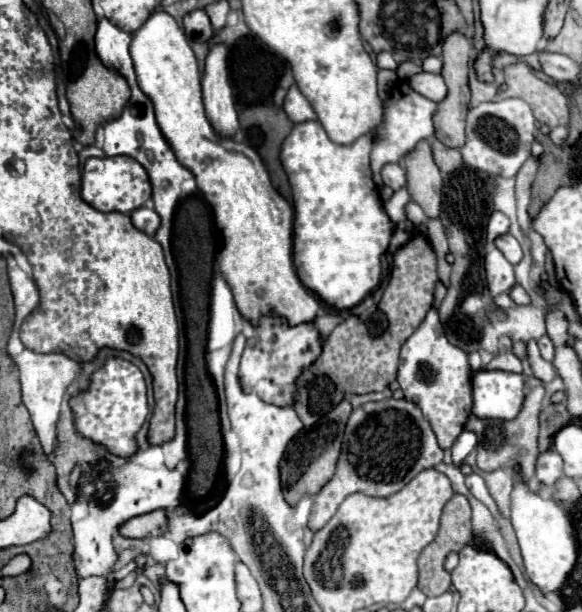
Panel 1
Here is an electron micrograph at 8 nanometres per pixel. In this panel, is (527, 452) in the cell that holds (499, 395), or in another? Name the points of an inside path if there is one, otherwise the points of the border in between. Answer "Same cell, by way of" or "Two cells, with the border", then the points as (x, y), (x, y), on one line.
Two cells, with the border (472, 415), (483, 420), (513, 420), (523, 407), (528, 388)

